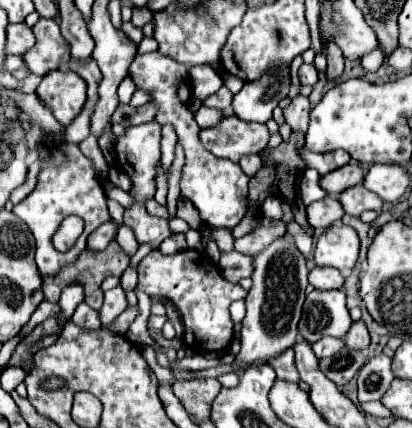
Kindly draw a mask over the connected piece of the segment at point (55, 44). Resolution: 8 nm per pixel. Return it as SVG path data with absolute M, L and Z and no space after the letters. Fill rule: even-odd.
M41 18L33 26L33 34L37 38L37 44L23 56L27 68L37 74L45 76L47 72L61 70L69 62L69 46L65 38L59 32L59 26L55 20Z

